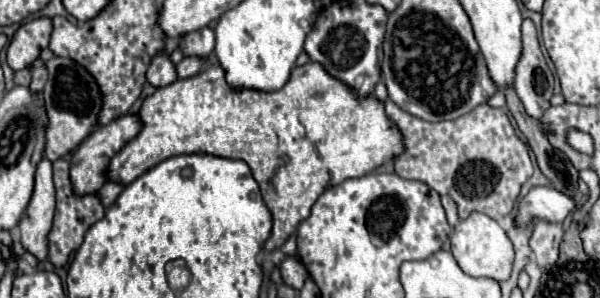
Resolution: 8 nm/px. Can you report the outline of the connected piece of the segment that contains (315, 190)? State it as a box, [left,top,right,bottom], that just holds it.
[70,62,404,250]

